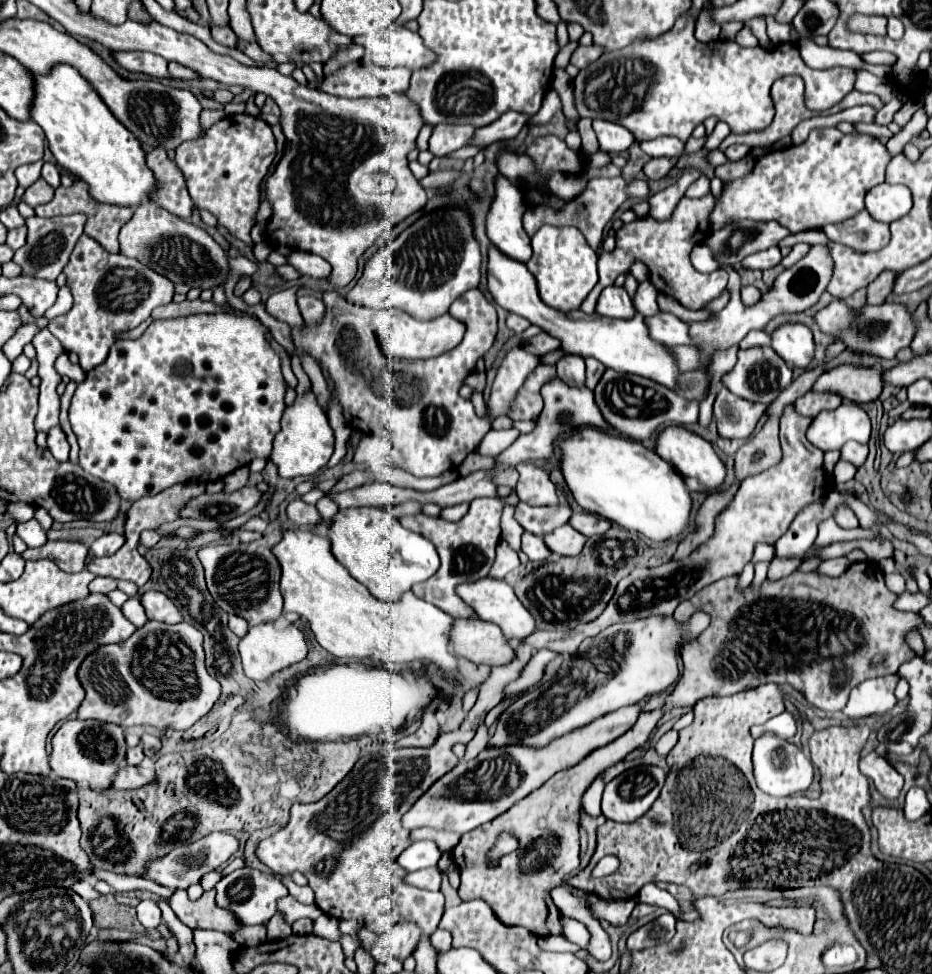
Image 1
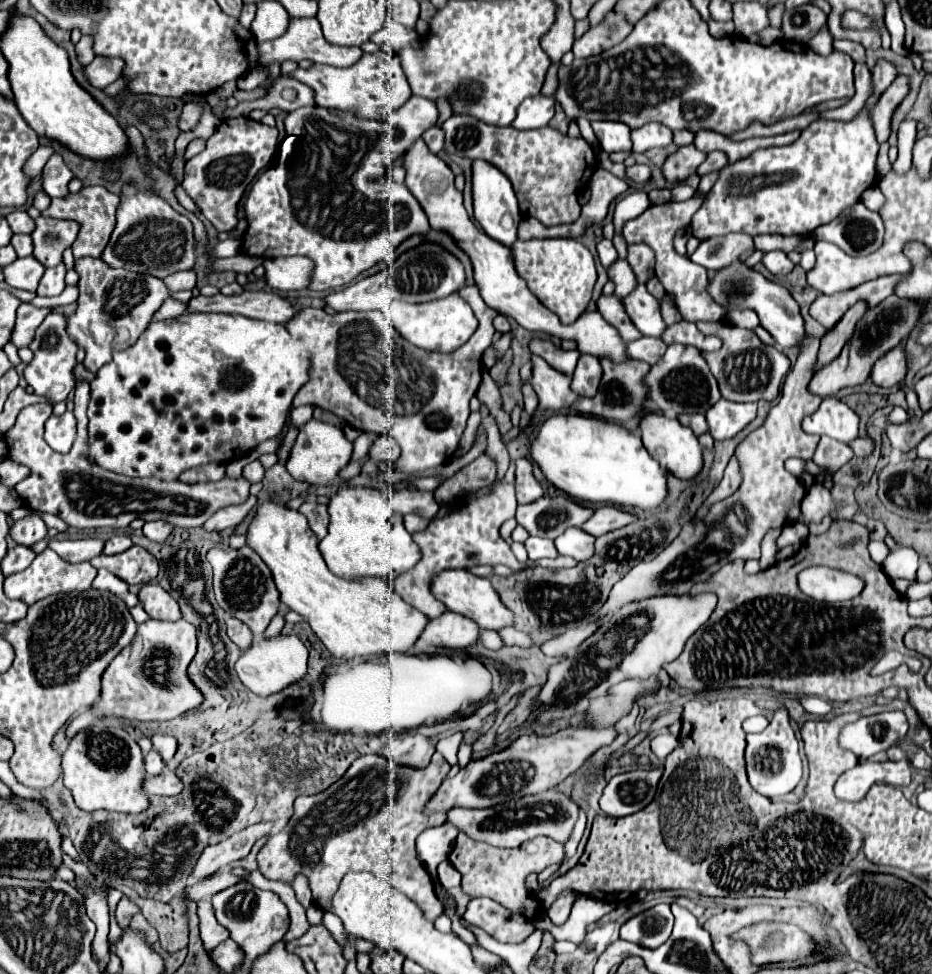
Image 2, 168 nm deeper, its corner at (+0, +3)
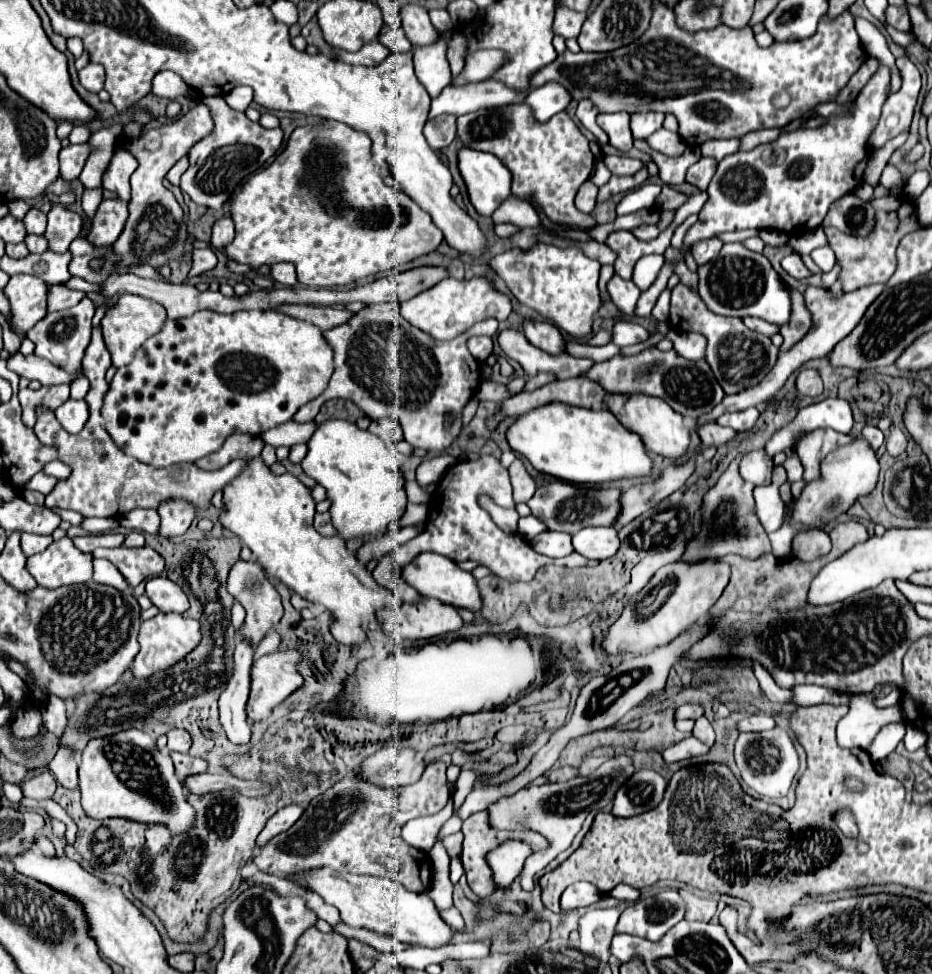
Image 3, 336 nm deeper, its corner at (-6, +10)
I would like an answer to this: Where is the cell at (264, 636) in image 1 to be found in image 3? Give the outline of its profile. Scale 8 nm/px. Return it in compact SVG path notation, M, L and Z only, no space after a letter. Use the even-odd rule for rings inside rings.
M295 648L277 650L273 654L265 654L257 658L251 666L251 694L247 702L247 718L253 722L265 720L271 716L273 708L277 708L291 692L295 692L303 684L303 676L299 674L297 666L303 660L303 654Z

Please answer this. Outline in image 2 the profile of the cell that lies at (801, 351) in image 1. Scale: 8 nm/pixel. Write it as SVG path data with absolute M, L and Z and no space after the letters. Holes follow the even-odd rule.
M743 261L731 263L729 267L723 267L723 269L715 271L713 279L709 279L707 289L709 289L709 297L715 303L727 303L727 311L753 309L759 315L763 329L767 329L771 333L771 337L775 339L779 349L797 347L805 339L803 317L801 317L799 305L791 297L791 293L783 285L773 283L767 277L763 277L761 273L757 273L755 269L747 267Z

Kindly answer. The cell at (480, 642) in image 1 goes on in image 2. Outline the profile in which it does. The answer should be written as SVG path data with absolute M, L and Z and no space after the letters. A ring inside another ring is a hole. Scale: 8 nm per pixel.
M445 611L443 615L427 623L419 641L435 647L467 649L471 643L479 641L479 627L475 621L465 619L463 615Z

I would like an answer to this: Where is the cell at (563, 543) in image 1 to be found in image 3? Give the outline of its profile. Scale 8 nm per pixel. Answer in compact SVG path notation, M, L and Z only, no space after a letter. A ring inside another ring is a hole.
M583 528L573 534L573 548L575 552L583 554L585 558L605 560L611 558L619 550L619 538L615 528Z

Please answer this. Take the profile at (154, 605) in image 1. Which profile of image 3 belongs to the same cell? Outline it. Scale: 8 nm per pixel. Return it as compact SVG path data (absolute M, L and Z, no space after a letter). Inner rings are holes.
M151 578L147 582L147 596L161 612L183 614L189 608L187 594L169 578Z

